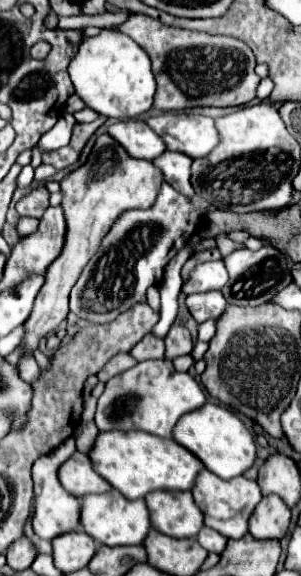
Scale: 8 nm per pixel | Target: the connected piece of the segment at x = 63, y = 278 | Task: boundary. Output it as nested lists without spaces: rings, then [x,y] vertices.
[[[101,134],[93,146],[93,152],[89,154],[89,160],[61,182],[61,192],[65,194],[61,206],[67,218],[65,248],[63,254],[47,268],[45,284],[41,286],[35,298],[31,316],[23,324],[25,336],[19,344],[23,348],[21,358],[33,356],[33,352],[39,348],[39,342],[53,334],[59,328],[59,324],[67,318],[69,292],[75,286],[83,266],[91,260],[99,242],[103,240],[111,224],[117,220],[117,216],[131,208],[149,208],[159,194],[161,182],[163,174],[153,162],[129,156],[125,148],[119,142],[115,142],[115,138],[111,138],[109,134]]]

